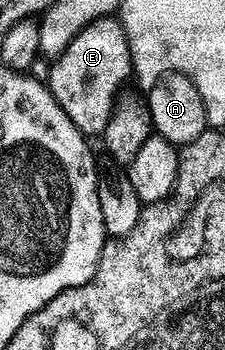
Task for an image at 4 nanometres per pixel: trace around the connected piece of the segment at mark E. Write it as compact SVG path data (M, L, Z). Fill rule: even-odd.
M109 16L89 23L89 27L82 29L73 43L65 47L63 54L54 58L52 65L55 66L51 69L49 88L65 115L84 135L102 134L117 108L115 96L123 80L130 78L133 73L131 52L122 20Z

